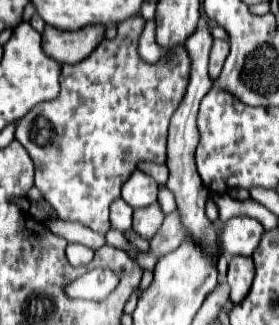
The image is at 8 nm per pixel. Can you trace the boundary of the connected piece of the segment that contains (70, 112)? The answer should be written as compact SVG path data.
M132 16L132 18L128 18L128 20L124 20L124 22L118 24L116 38L102 40L98 44L98 48L88 58L84 58L78 64L64 64L62 66L62 78L60 78L62 90L60 90L58 98L34 106L24 118L20 118L18 128L16 128L16 140L28 150L28 154L30 154L30 158L34 162L34 168L36 168L34 186L42 192L44 200L48 204L52 204L52 208L58 212L58 218L60 220L70 220L70 222L80 222L80 224L84 224L84 226L88 226L88 228L92 228L94 232L100 232L100 234L106 234L110 230L110 220L108 220L110 204L120 198L120 188L130 178L130 174L134 172L136 162L138 160L150 160L150 162L156 162L156 164L164 164L166 162L168 124L170 124L170 118L172 118L174 110L178 108L178 102L182 100L182 94L186 92L186 74L190 72L190 66L188 66L190 64L190 58L186 58L184 46L182 46L182 50L178 50L178 58L174 58L174 66L166 66L166 70L162 70L162 66L158 66L158 62L156 64L146 64L144 60L140 60L140 56L136 52L138 34L142 32L142 26L144 26L144 18L142 16Z

